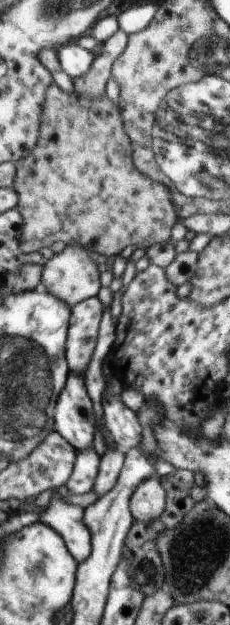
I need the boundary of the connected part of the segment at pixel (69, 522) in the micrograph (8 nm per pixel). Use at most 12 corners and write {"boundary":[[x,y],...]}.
{"boundary":[[53,495],[38,522],[62,535],[79,564],[90,554],[83,508]]}

